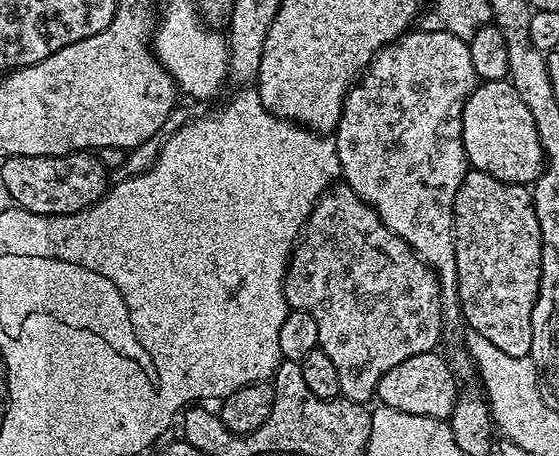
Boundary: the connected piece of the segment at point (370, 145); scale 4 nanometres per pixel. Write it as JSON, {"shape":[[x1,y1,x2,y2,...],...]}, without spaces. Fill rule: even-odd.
{"shape":[[410,29,404,35,397,38,396,43,386,43,378,55,374,55,372,63,365,68,360,79,353,84,349,96,345,98,345,104,341,110,341,119,337,123,335,138,337,140,337,152,339,153,339,165,341,166,341,179,344,186,349,187,364,203,370,203,377,211,377,216,403,241,407,241,409,248,422,259,431,270,436,271,437,280,441,286,441,318,444,326,462,326,461,304,457,302,457,266,455,265,455,241,453,240,453,206,455,205,455,193,463,181,466,171,470,170,469,160,465,157,463,145,463,109,467,97,471,97,473,90,477,88,479,80,475,73,475,65,471,65,471,53,466,40,452,36,445,32,423,32,418,29]]}

